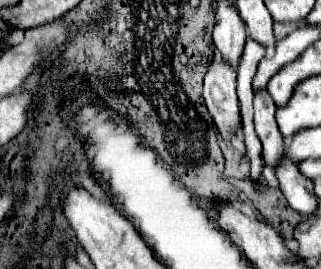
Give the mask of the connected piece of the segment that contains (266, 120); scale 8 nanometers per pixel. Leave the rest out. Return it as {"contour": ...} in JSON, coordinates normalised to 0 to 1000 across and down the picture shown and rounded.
{"contour":[[[810,338],[810,353],[791,353],[791,472],[798,502],[816,532],[816,599],[822,621],[860,628],[885,584],[885,509],[872,502],[872,480],[860,465],[860,390],[847,383],[847,361],[829,338]]]}

